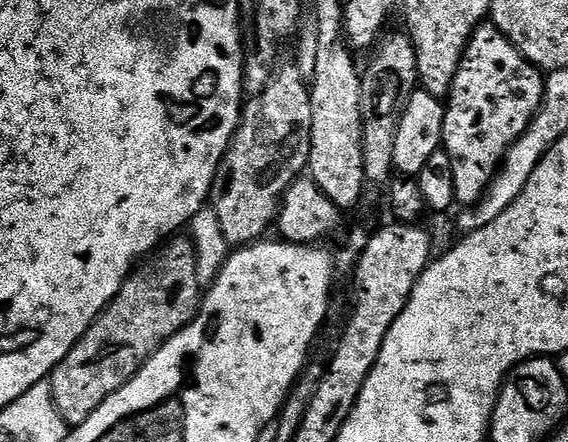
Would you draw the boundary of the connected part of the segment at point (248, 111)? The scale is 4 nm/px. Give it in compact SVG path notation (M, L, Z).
M294 66L288 68L279 67L271 76L268 86L264 86L264 90L260 94L249 97L245 101L242 109L242 121L238 124L238 133L234 136L234 140L230 143L230 148L226 152L226 157L222 159L222 165L218 168L218 173L214 179L214 190L212 193L212 207L216 218L220 218L220 228L224 230L224 238L235 249L246 247L261 241L267 235L266 232L275 227L278 219L278 209L282 206L282 196L288 190L288 186L292 186L292 182L298 179L307 171L310 162L310 143L312 142L312 102L310 101L310 90L307 84L301 80L301 76Z

